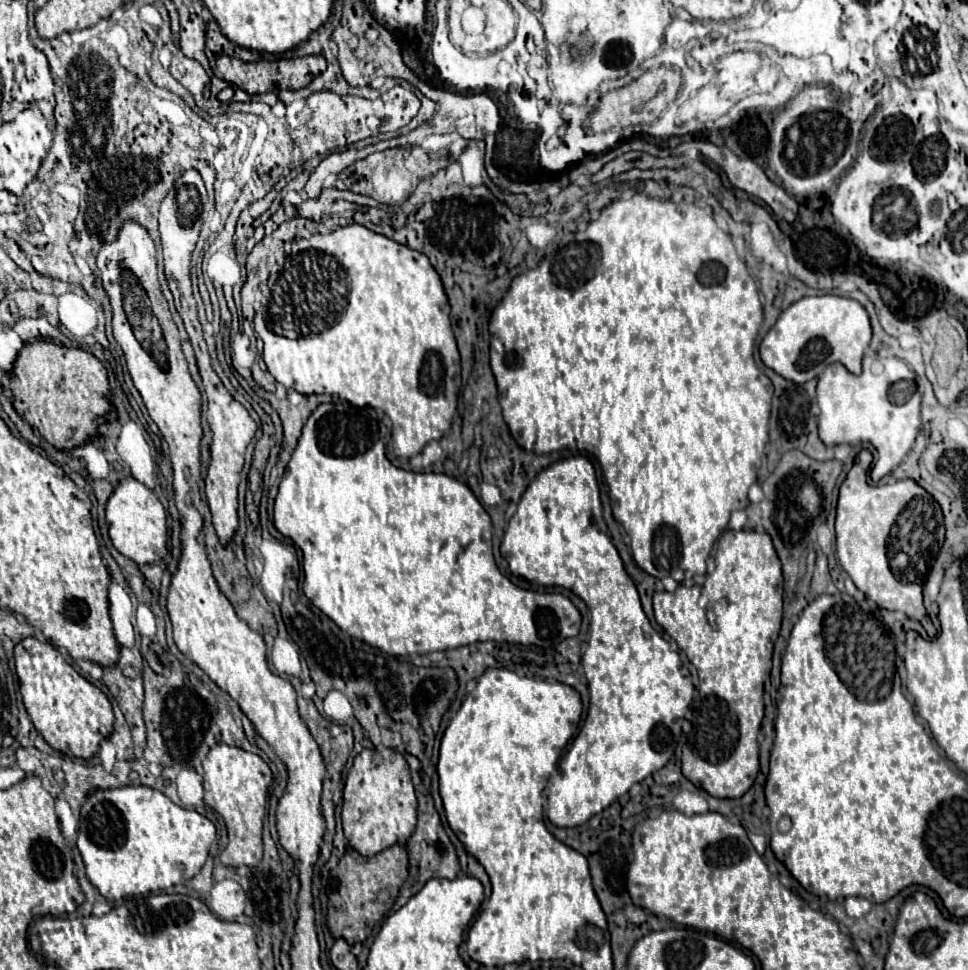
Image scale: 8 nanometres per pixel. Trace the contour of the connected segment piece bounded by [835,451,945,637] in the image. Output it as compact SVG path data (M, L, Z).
M861 451L847 473L845 481L839 487L839 503L837 503L837 519L835 519L835 531L837 531L837 559L841 567L847 571L847 575L853 579L855 587L863 591L869 599L873 599L881 609L887 611L903 611L907 617L917 619L925 629L929 637L935 637L935 627L923 607L923 583L925 577L943 545L945 529L943 529L943 517L941 509L933 501L933 497L913 483L911 479L887 483L881 487L873 487L867 483L867 473L871 465L871 453Z

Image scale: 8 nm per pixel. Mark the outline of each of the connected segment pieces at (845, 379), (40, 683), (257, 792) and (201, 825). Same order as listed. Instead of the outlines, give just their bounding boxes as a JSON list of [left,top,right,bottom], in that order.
[[817,355,921,481],[15,637,113,759],[203,745,273,867],[77,785,215,901]]

